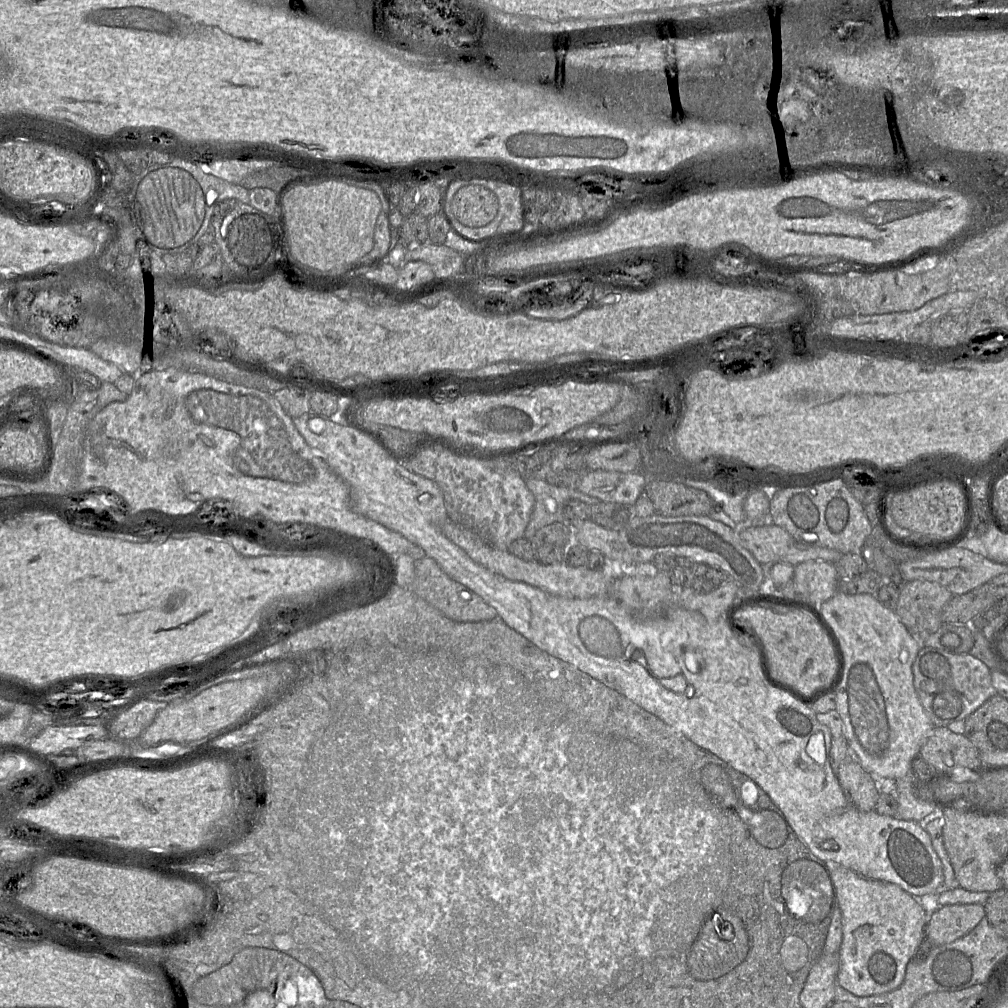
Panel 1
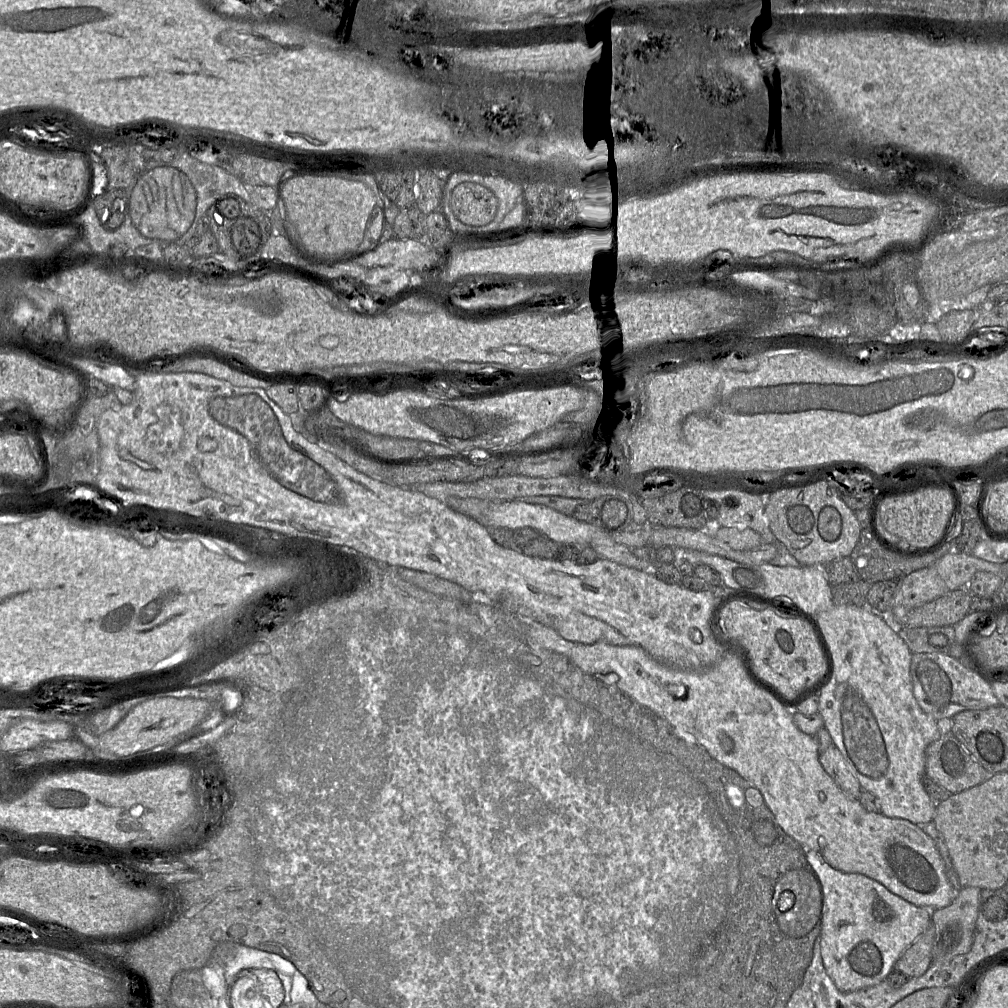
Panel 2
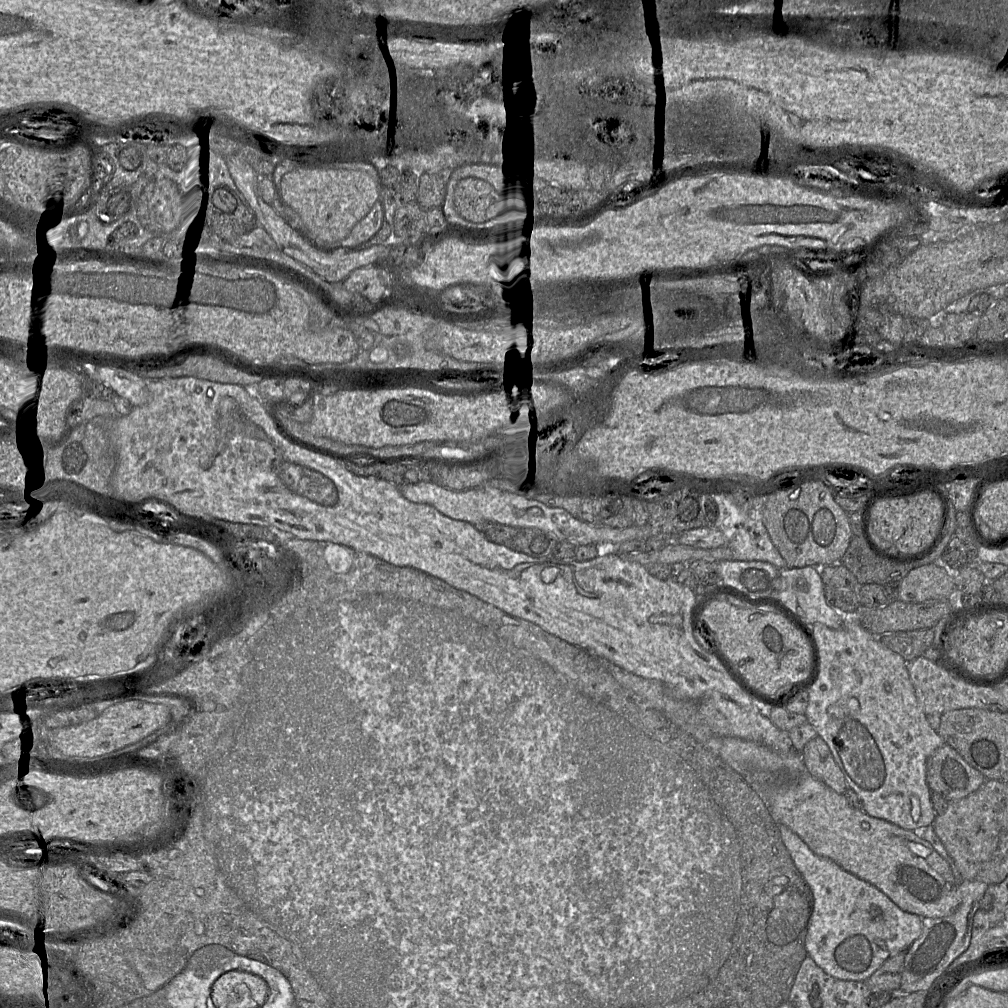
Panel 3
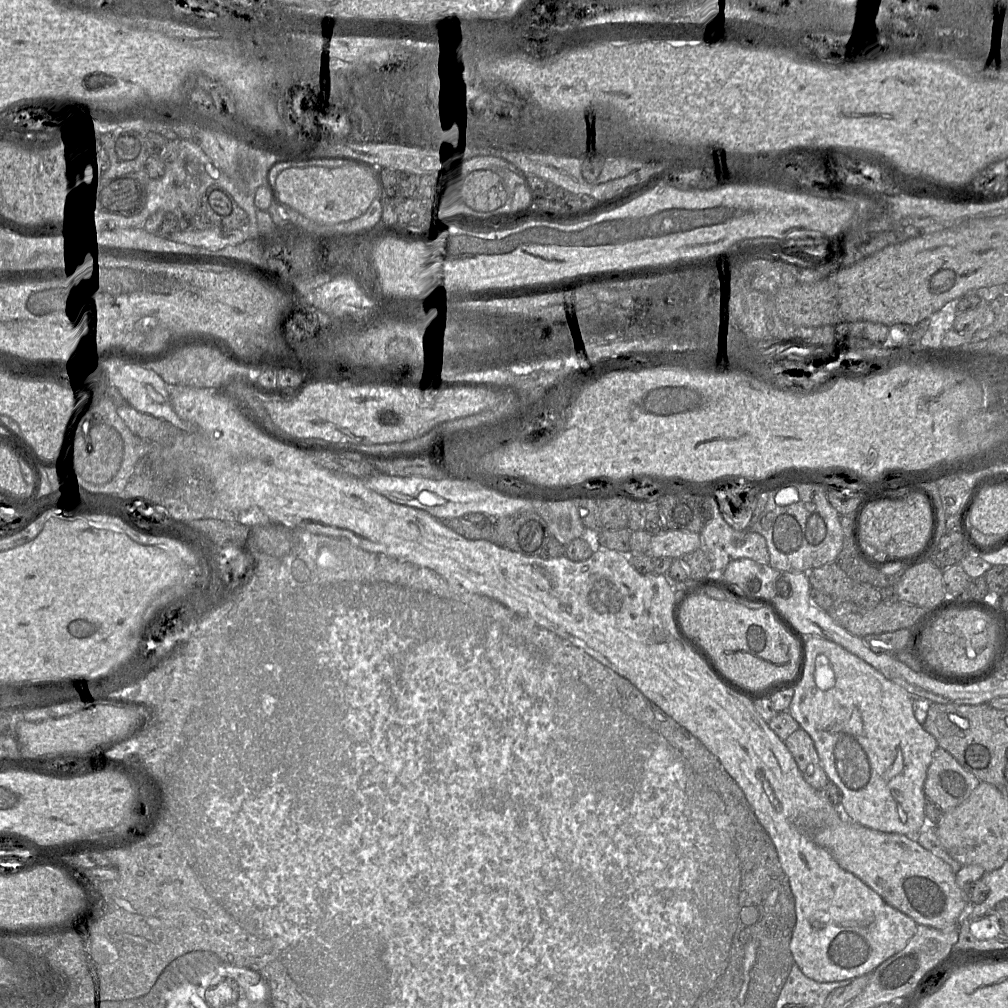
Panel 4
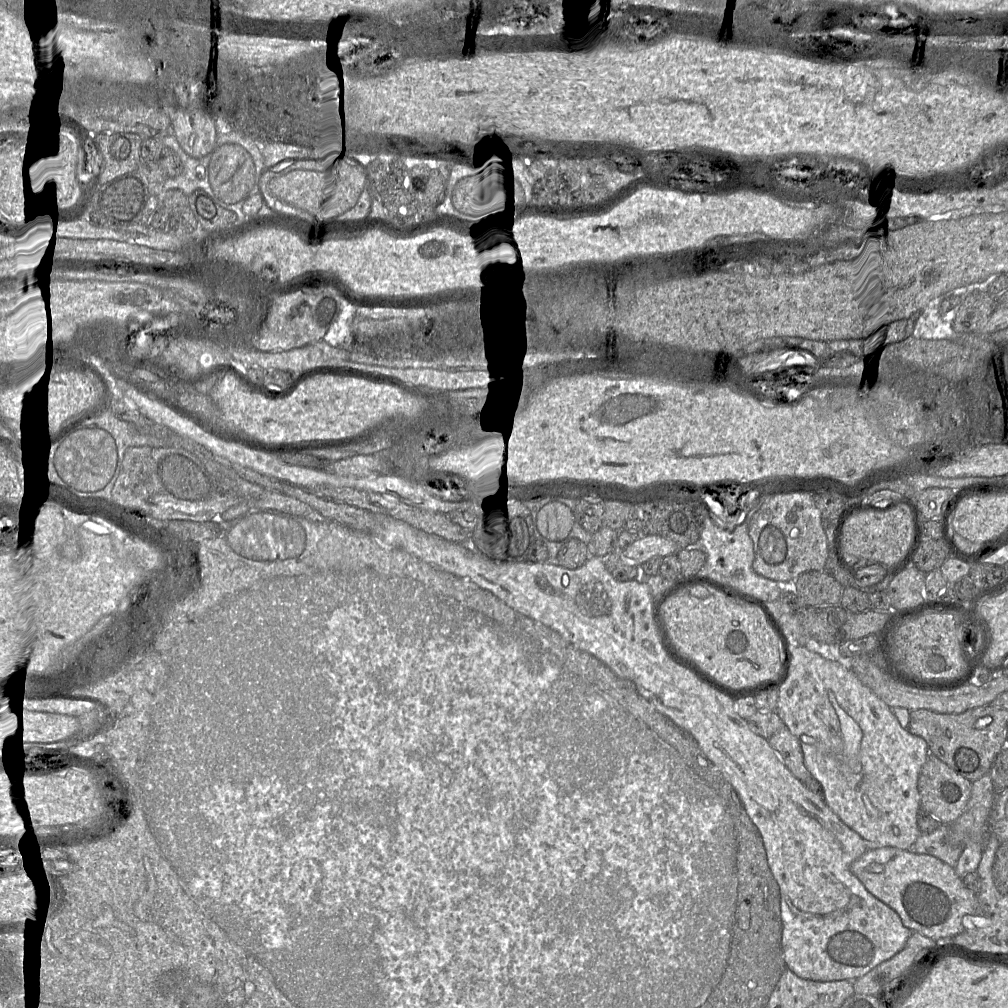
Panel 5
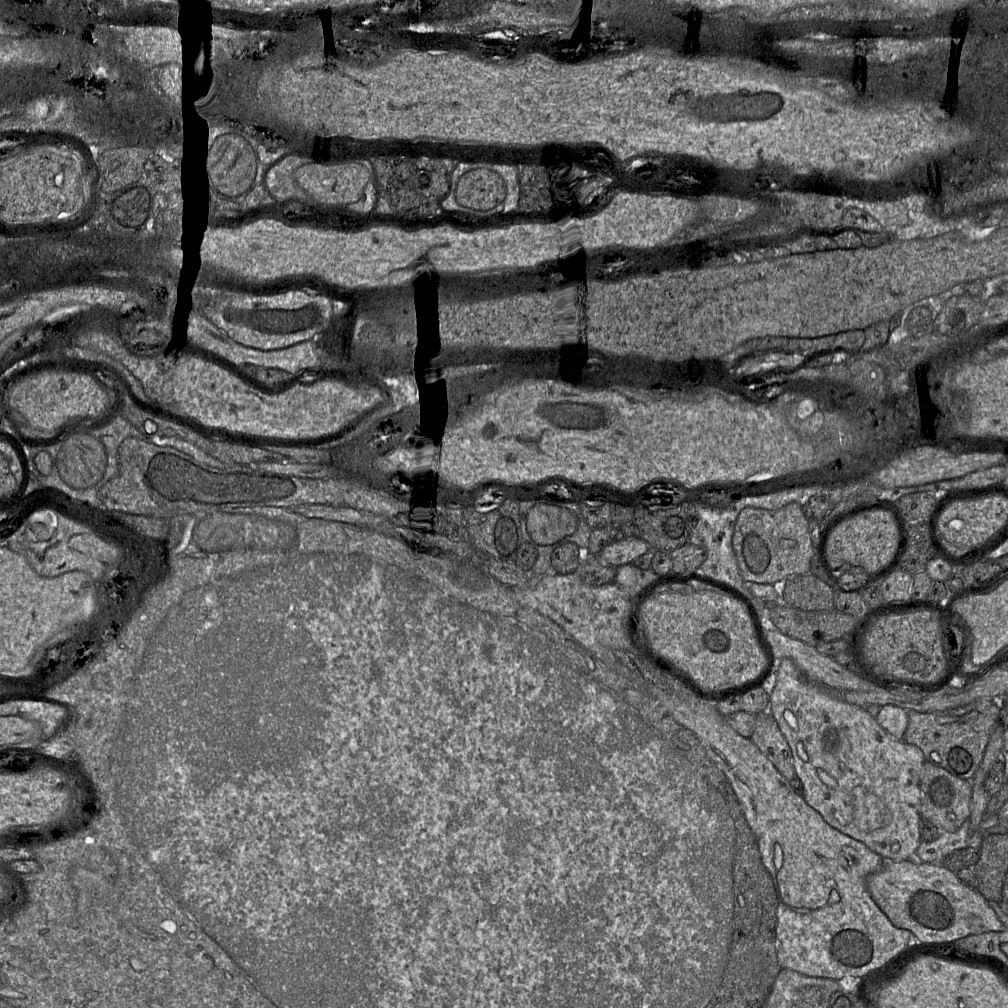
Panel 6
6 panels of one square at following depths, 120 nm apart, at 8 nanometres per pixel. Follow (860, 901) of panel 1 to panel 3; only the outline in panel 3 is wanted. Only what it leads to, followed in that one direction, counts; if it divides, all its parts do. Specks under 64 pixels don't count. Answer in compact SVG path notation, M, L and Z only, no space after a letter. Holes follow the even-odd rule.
M778 825L782 841L812 896L812 914L805 940L808 956L828 975L840 980L865 981L888 958L906 951L922 933L922 918L901 910L870 883L844 870L831 859L814 853L785 825Z

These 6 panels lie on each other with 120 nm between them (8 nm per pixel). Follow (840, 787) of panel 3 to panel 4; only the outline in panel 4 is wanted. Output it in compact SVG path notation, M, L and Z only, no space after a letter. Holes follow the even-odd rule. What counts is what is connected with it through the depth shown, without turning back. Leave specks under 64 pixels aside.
M802 729L794 731L785 741L805 781L818 791L822 791L829 779L820 764L814 742Z

